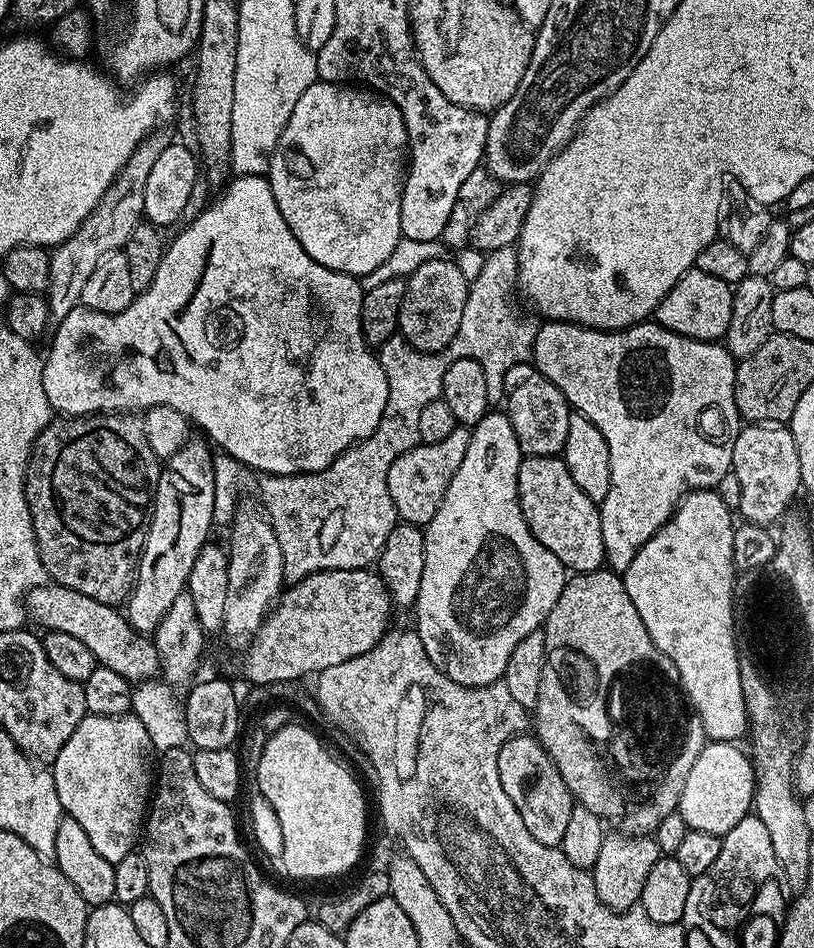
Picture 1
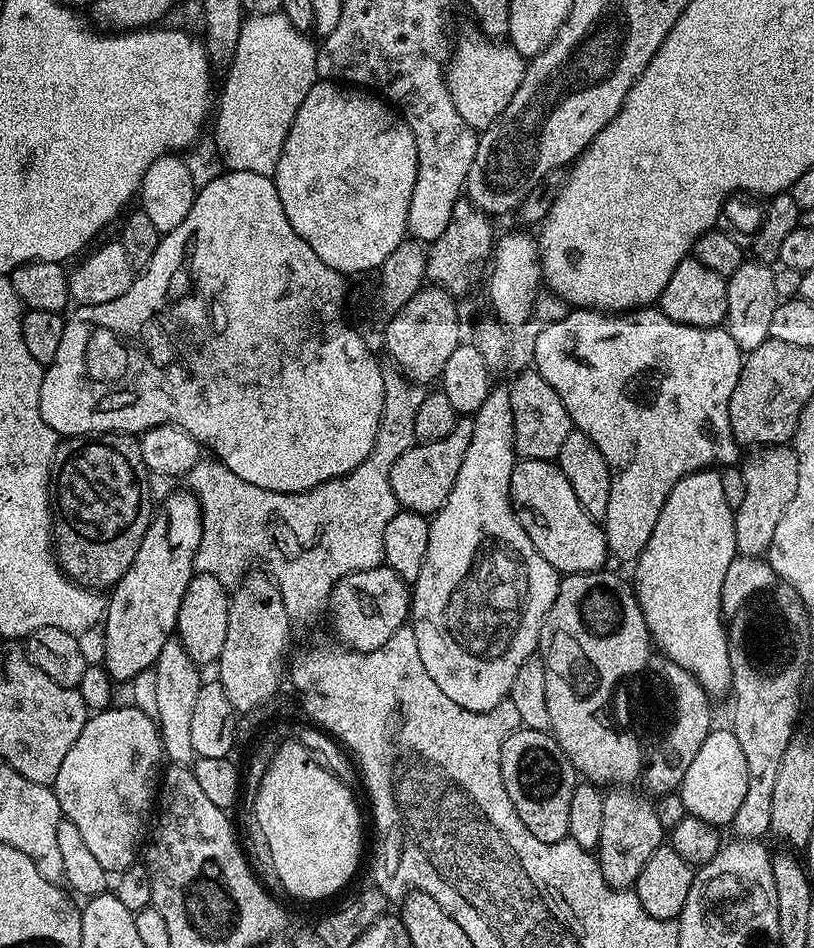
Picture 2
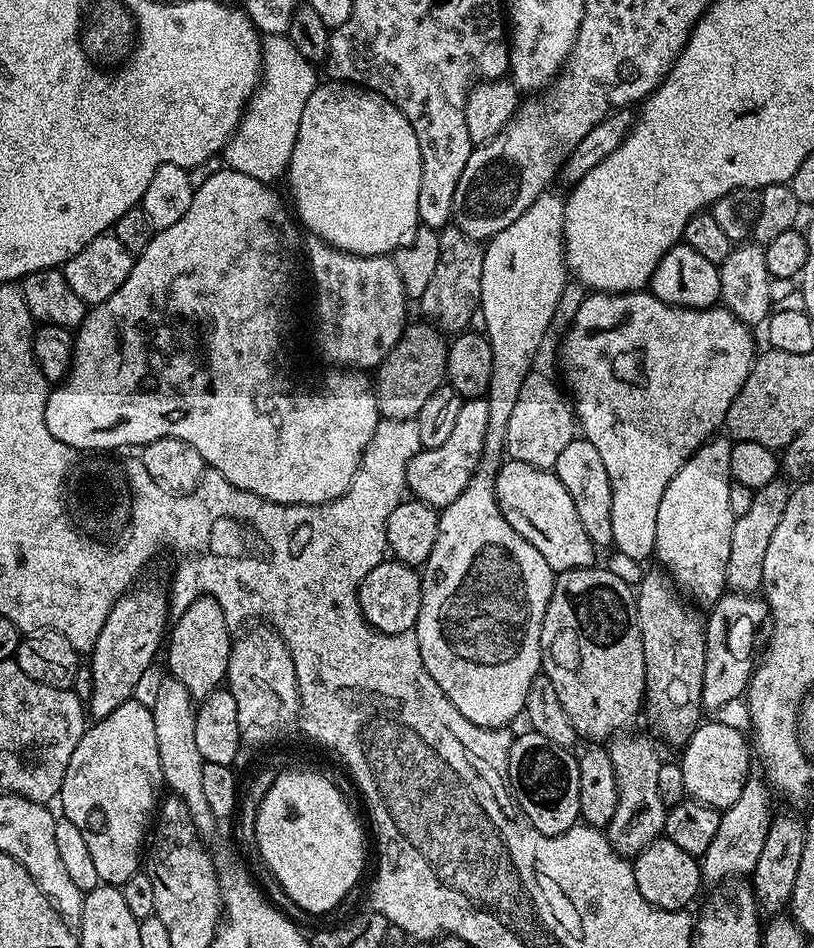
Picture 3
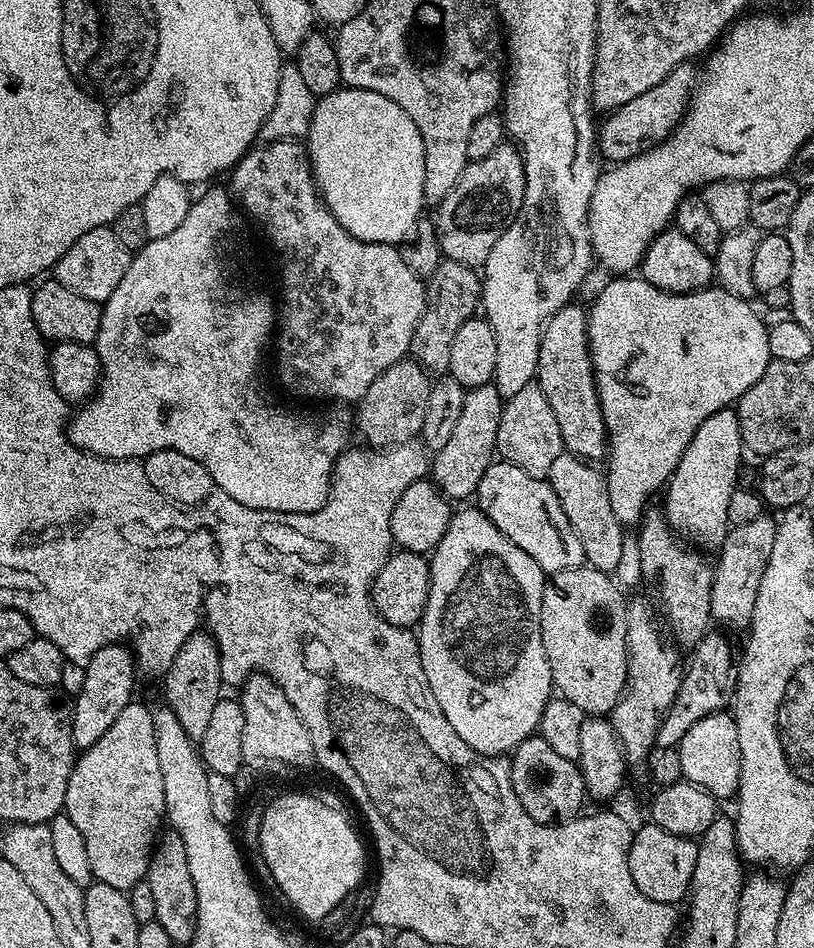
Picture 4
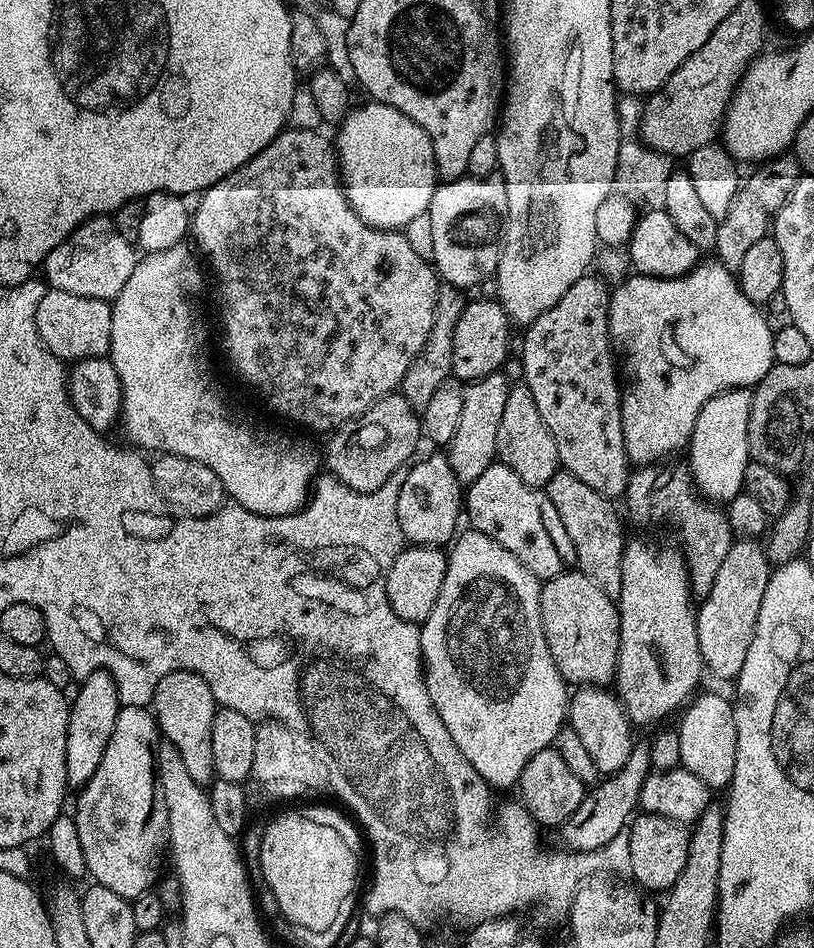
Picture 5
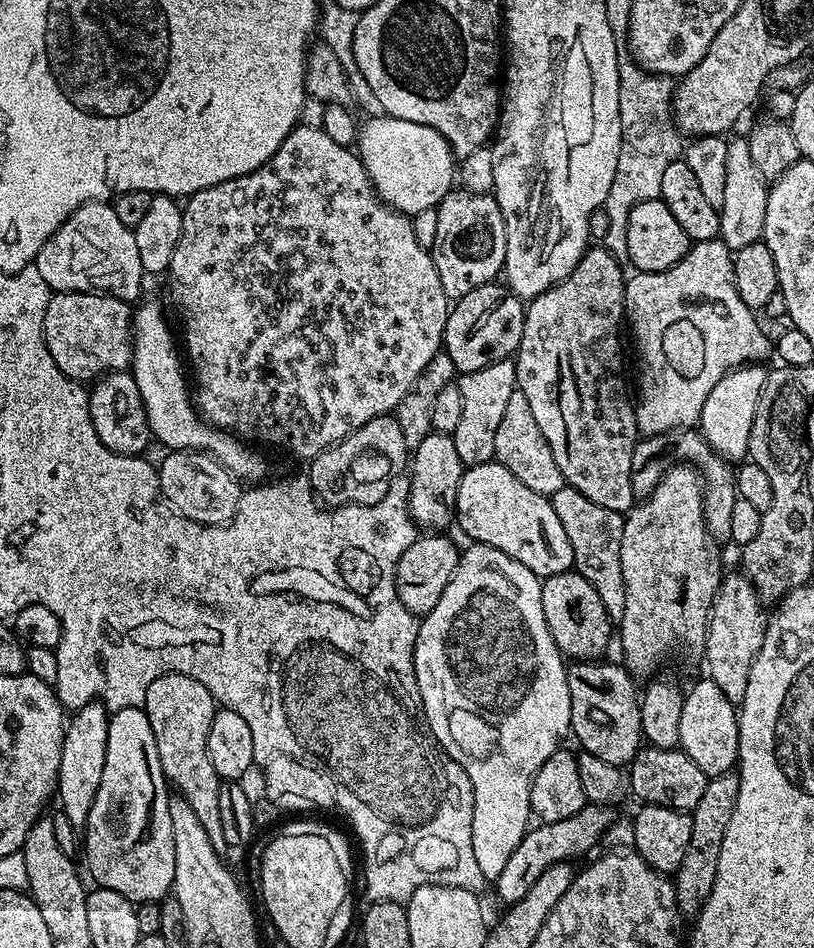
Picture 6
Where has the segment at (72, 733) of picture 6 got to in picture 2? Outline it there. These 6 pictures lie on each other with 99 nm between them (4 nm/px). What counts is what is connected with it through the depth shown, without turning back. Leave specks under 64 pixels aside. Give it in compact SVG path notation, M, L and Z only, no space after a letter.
M169 491L163 497L161 506L148 523L146 534L142 538L142 546L138 546L138 554L134 554L134 562L130 562L130 570L122 574L122 578L111 589L106 600L106 615L102 621L104 628L104 659L102 665L113 681L132 680L155 665L158 654L162 654L162 646L173 639L178 622L178 606L182 606L182 598L186 594L186 586L190 586L196 572L196 555L202 540L204 519L200 513L200 501L191 491Z

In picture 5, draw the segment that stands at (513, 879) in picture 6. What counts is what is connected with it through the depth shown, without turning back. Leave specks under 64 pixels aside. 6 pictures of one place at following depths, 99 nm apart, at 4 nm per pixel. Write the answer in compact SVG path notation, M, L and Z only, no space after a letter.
M635 743L631 756L619 771L611 773L600 783L593 785L584 795L582 802L574 814L559 827L560 838L569 851L594 852L601 851L619 833L627 827L631 816L639 807L642 783L652 771L648 744Z

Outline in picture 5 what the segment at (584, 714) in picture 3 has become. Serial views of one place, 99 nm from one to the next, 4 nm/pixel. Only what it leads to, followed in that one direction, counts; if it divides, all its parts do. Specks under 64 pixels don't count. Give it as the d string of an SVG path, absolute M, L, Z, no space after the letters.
M569 570L543 581L540 586L540 617L546 646L565 681L572 686L608 686L613 683L620 649L620 609L608 596L579 570Z

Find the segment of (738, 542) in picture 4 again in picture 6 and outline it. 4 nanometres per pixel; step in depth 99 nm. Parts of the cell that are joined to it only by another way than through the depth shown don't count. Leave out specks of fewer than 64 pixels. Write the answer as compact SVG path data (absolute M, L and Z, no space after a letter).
M736 572L730 573L729 576L727 573L716 591L708 619L702 663L708 667L707 679L712 680L714 686L722 690L722 694L726 694L731 704L739 705L746 694L746 682L750 682L754 658L758 658L758 650L762 650L762 638L766 634L768 621L760 595L756 593L747 576Z

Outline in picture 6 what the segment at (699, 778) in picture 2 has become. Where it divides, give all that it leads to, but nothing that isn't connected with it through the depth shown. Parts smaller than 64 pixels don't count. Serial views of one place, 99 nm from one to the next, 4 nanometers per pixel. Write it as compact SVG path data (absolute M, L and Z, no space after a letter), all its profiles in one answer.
M701 678L692 689L687 689L682 706L680 748L709 778L725 775L737 767L740 758L738 708L728 701L718 686L714 686L712 680Z

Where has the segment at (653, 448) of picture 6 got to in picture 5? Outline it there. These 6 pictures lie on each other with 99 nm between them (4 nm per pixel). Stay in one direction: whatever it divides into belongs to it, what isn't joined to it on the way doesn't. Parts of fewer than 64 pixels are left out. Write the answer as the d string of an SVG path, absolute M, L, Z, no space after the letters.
M657 462L640 466L629 475L622 503L628 507L627 519L640 528L660 528L665 524L680 535L679 547L688 564L688 581L693 597L705 600L714 586L718 569L730 554L733 542L727 511L719 503L700 495L687 463Z

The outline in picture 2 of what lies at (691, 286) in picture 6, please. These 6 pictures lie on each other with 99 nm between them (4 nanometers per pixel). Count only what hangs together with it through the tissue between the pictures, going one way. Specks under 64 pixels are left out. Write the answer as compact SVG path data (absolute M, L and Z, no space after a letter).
M656 306L634 308L631 312L617 312L615 314L611 312L597 312L595 308L576 308L575 310L569 311L568 314L560 321L541 327L539 331L537 331L536 338L532 341L531 359L534 363L536 362L536 364L534 364L535 371L539 372L542 378L546 378L546 382L550 382L550 386L554 386L554 390L558 394L558 398L562 398L562 406L566 406L566 414L570 417L570 419L572 419L573 429L577 432L584 432L588 437L590 437L594 442L594 446L598 446L598 450L602 450L602 458L606 458L608 469L612 475L612 485L610 486L610 506L606 510L606 518L602 521L602 527L604 530L604 537L608 543L608 551L613 557L615 557L615 559L617 556L618 559L629 560L629 562L639 560L642 550L646 546L646 542L654 530L654 522L658 522L658 514L662 510L662 506L666 502L666 498L670 494L670 490L683 476L689 476L691 472L708 470L713 466L720 466L716 464L732 464L736 460L738 445L736 439L734 438L734 434L732 433L732 427L730 426L730 394L734 394L734 386L738 386L738 374L744 365L744 356L740 351L738 342L734 342L734 338L730 338L727 327L699 328L698 326L686 326L685 324L679 324L670 318L666 318L666 314L660 311L659 307Z

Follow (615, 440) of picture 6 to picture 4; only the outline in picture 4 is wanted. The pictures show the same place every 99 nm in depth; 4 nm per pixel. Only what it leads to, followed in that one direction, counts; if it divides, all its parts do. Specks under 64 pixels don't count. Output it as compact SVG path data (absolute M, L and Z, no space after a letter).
M570 302L549 318L538 350L535 383L554 409L565 449L589 462L603 461L608 451L608 431L602 418L592 355L588 349L588 313L579 303Z

